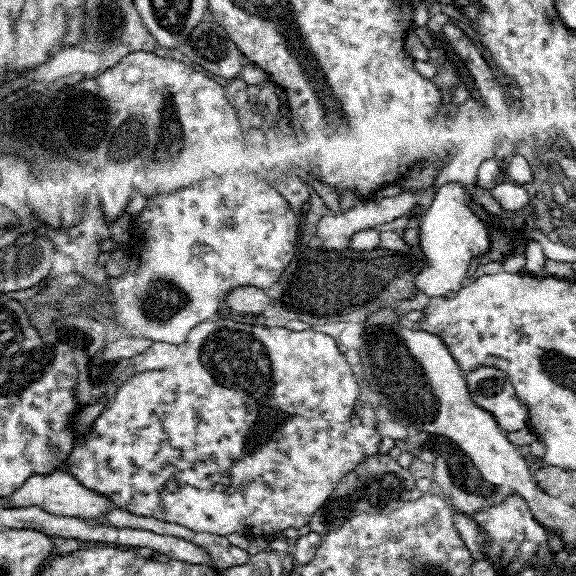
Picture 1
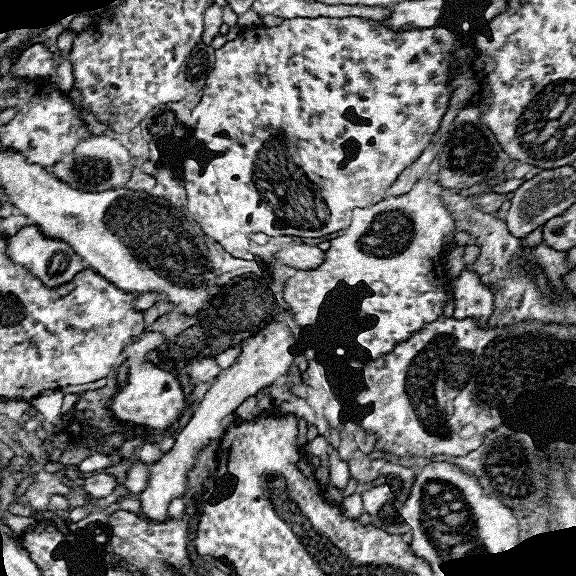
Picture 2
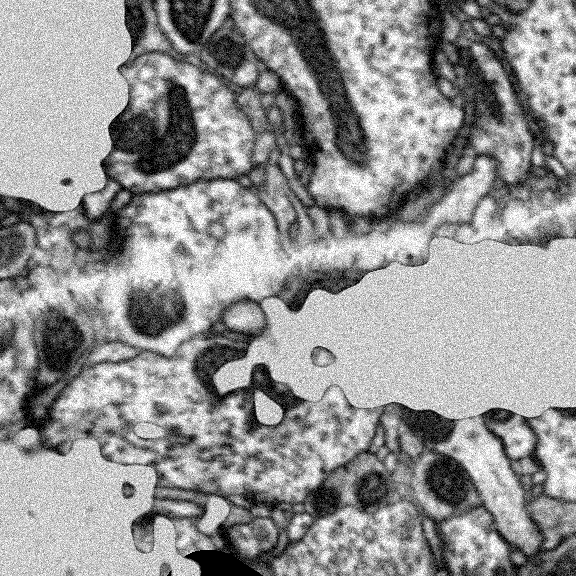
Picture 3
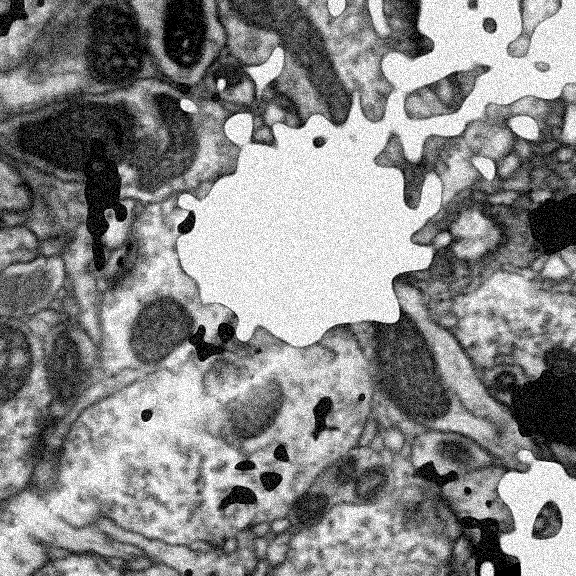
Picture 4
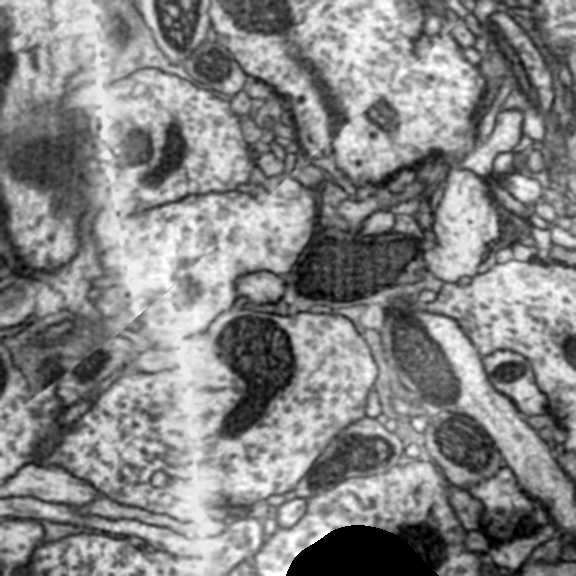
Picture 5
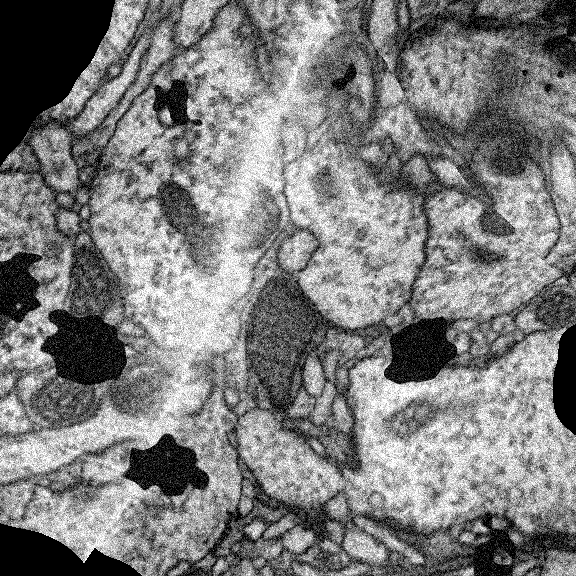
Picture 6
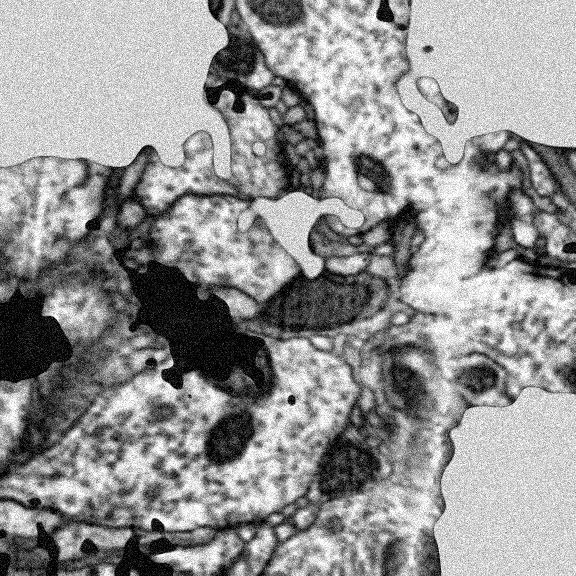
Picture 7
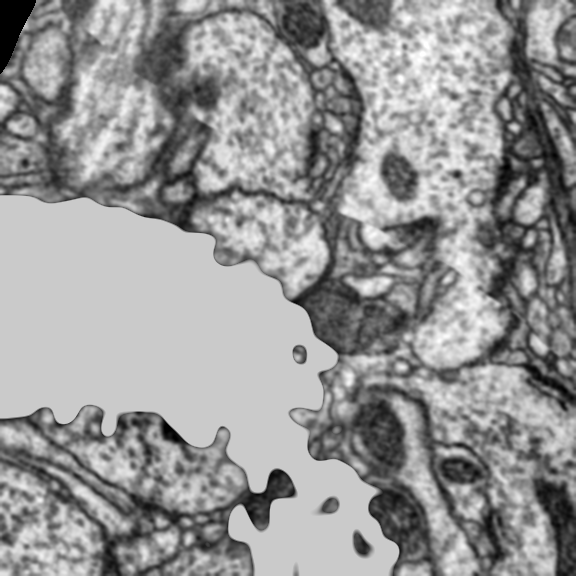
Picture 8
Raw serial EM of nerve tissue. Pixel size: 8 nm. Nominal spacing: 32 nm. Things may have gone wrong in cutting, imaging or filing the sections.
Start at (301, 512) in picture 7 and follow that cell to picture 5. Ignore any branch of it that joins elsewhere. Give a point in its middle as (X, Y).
(291, 511)

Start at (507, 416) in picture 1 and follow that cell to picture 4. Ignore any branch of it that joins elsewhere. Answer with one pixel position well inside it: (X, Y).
(506, 383)

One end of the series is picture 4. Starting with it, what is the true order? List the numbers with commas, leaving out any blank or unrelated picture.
4, 2, 3, 1, 5, 6, 8, 7

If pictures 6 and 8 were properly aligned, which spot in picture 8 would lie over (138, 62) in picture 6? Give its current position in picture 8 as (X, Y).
(42, 461)

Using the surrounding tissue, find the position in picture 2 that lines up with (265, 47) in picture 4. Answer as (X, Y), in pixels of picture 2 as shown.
(362, 547)

